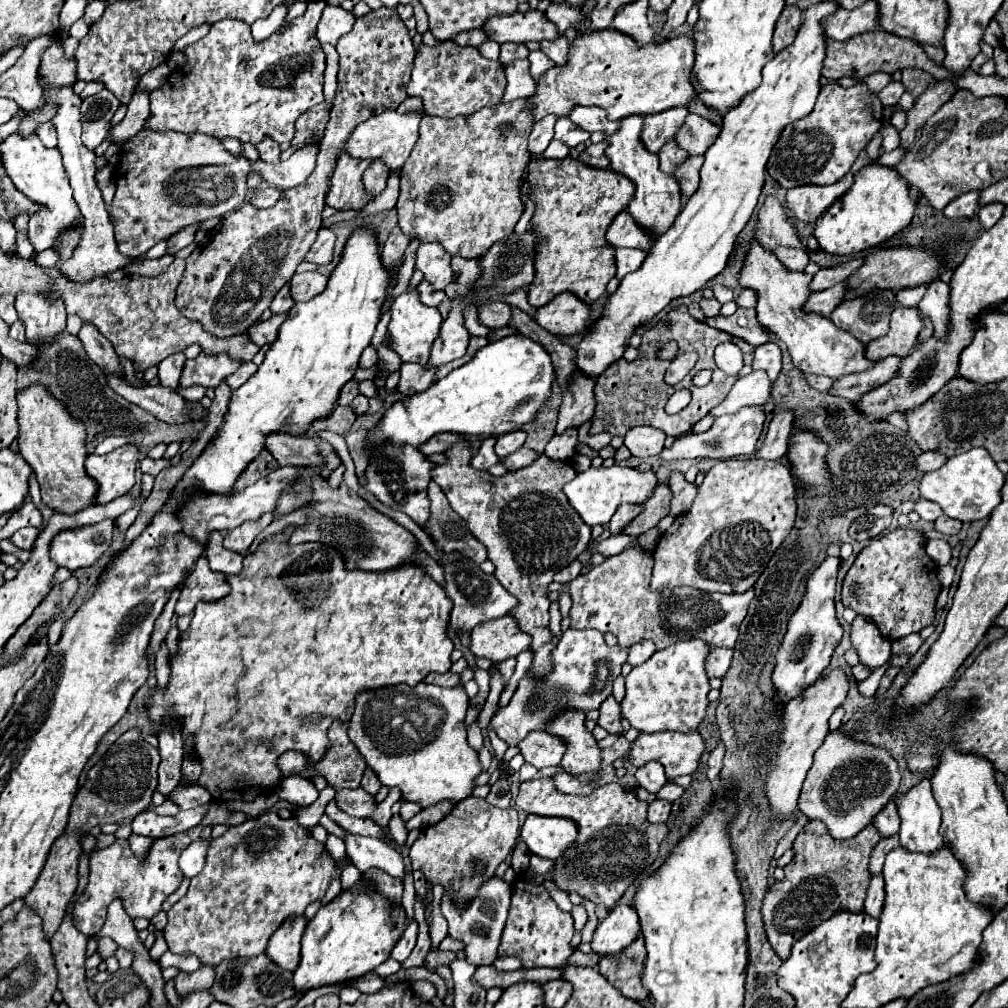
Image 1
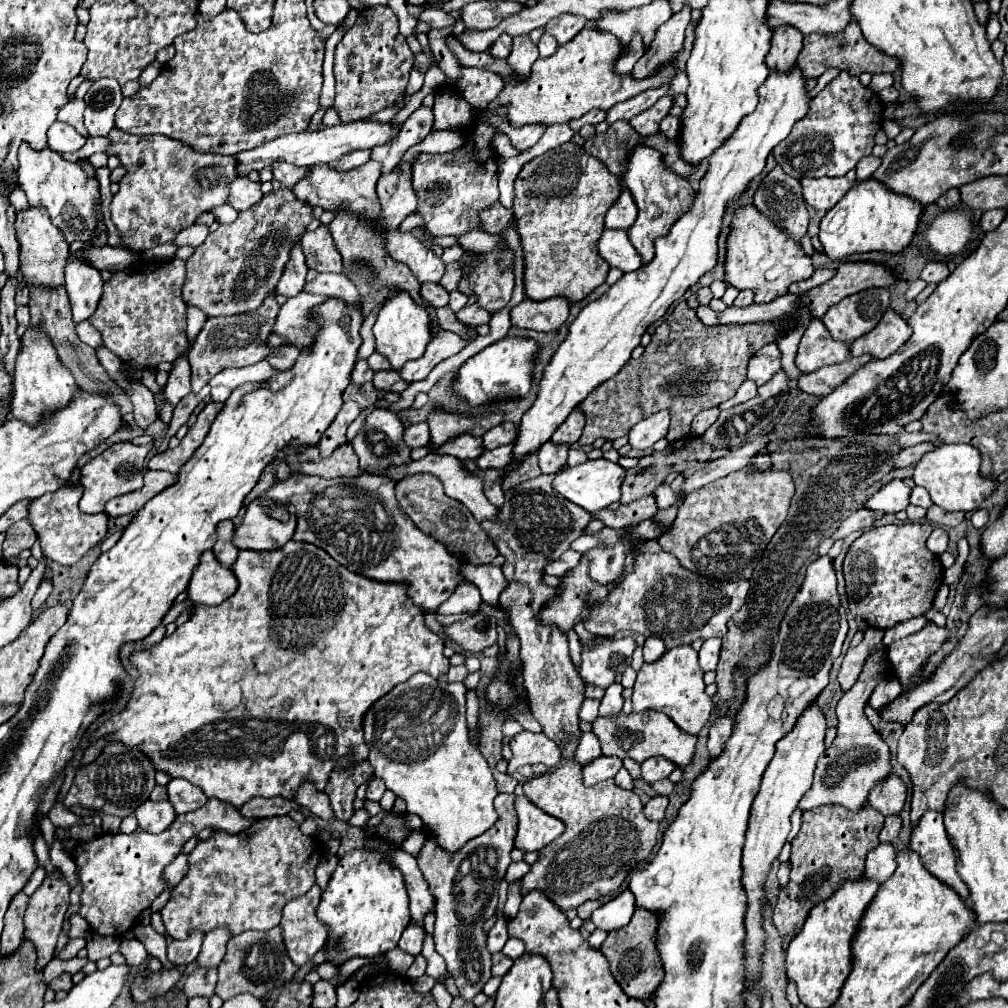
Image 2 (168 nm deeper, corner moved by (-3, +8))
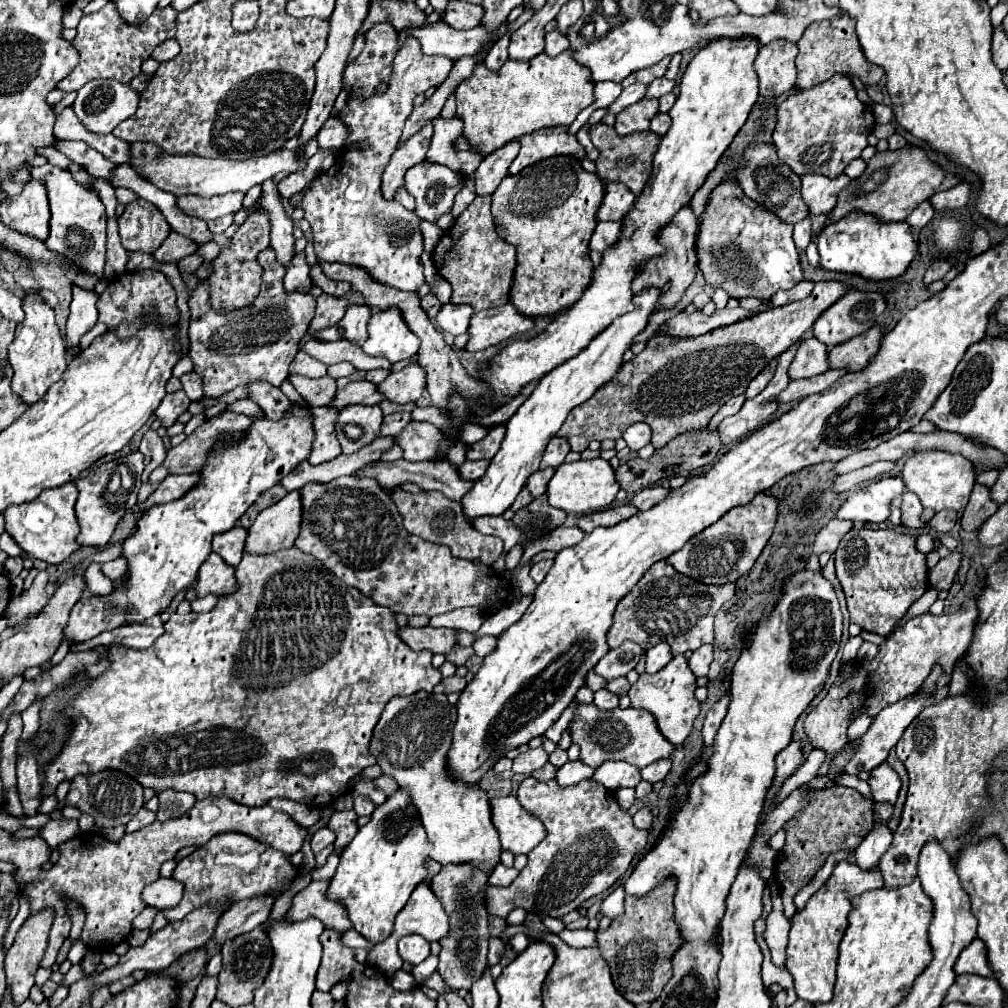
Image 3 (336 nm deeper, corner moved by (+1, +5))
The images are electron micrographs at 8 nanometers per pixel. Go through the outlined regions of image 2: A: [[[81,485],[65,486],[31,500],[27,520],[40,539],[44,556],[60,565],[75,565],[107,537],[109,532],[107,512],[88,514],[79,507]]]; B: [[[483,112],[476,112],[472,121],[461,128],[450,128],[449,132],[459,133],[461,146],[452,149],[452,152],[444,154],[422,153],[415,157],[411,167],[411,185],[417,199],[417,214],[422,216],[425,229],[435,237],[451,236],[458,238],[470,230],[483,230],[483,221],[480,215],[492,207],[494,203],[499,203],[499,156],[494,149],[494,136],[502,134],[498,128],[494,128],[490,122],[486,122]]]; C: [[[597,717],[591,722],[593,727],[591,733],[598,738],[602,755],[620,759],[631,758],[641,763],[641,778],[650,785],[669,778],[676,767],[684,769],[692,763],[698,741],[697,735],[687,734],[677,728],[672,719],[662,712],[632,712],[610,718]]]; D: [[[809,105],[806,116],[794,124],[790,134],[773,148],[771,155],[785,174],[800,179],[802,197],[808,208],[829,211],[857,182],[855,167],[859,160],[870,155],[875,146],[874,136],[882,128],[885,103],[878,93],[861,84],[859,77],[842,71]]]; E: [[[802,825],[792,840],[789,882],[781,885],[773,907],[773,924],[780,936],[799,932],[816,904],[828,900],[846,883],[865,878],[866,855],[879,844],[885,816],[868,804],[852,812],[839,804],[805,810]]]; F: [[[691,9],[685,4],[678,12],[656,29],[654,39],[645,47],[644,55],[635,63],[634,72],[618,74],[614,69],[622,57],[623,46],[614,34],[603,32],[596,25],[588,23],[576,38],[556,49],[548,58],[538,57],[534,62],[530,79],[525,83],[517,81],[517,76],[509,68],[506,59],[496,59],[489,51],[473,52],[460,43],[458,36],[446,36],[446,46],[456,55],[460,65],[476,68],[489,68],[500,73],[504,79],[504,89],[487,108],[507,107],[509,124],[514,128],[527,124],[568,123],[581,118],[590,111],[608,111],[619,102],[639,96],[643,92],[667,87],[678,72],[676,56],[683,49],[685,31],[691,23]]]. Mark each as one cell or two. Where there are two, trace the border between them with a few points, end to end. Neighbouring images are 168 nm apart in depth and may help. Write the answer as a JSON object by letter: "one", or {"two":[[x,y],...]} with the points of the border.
{"A":"one","B":"one","C":{"two":[[641,763],[648,757],[660,756],[665,757],[677,766]]},"D":{"two":[[854,169],[852,168],[844,175],[839,176],[804,176],[800,179]]},"E":"one","F":{"two":[[675,58],[659,64],[646,76],[639,77],[634,72]]}}

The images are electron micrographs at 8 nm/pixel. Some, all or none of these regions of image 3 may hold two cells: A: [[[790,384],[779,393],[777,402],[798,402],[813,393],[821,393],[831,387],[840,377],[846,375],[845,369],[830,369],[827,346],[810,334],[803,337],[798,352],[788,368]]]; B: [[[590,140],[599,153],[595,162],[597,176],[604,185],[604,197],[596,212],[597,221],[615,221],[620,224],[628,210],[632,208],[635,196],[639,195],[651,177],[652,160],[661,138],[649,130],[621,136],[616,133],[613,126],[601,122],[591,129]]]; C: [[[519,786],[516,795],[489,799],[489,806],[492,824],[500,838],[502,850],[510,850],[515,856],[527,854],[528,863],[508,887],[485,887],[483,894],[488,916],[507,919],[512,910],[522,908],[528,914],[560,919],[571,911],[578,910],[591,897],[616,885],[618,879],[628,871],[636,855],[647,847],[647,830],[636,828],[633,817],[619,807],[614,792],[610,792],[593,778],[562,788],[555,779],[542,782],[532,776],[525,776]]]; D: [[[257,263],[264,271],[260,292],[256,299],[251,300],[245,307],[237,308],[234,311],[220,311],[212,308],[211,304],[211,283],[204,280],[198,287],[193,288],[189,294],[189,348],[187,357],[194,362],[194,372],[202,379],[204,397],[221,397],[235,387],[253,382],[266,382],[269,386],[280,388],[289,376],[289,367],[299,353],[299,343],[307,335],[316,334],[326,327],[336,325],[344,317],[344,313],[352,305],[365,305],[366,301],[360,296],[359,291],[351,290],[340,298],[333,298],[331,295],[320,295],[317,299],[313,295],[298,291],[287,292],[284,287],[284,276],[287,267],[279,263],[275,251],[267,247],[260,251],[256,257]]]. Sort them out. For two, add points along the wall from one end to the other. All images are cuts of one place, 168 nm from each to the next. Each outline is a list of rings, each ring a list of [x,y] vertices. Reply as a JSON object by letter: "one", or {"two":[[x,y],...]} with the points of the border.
{"A":{"two":[[829,368],[813,376],[791,380]]},"B":{"two":[[601,179],[607,178],[622,182],[635,195]]},"C":{"two":[[514,796],[521,806],[543,824],[545,830],[541,841],[527,854]]},"D":{"two":[[317,299],[313,317],[306,330],[308,332]]}}

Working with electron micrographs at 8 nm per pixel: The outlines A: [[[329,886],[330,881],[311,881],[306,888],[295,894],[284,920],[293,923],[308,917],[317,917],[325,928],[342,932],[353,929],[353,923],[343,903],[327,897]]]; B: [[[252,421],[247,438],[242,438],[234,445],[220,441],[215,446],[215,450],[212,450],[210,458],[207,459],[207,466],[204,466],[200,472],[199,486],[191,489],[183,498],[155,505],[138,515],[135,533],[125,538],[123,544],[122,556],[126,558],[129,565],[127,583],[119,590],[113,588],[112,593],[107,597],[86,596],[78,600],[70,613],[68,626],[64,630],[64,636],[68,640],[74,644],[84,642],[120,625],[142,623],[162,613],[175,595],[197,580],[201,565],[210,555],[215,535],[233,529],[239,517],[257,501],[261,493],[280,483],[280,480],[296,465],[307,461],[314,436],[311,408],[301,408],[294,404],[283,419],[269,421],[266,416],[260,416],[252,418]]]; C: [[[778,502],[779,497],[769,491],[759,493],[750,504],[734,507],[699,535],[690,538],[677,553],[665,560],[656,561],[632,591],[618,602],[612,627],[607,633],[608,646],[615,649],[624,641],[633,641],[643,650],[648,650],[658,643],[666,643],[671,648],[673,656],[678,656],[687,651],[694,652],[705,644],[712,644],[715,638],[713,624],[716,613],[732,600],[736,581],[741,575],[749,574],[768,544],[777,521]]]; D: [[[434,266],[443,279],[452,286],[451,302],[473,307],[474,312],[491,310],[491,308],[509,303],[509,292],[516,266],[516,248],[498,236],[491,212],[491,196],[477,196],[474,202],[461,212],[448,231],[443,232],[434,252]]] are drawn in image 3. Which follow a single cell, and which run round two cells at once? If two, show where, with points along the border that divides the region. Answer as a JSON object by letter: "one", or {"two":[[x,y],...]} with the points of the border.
{"A":"one","B":"one","C":{"two":[[665,559],[680,573],[686,574],[705,584],[721,585],[727,582],[734,584]]},"D":"one"}

